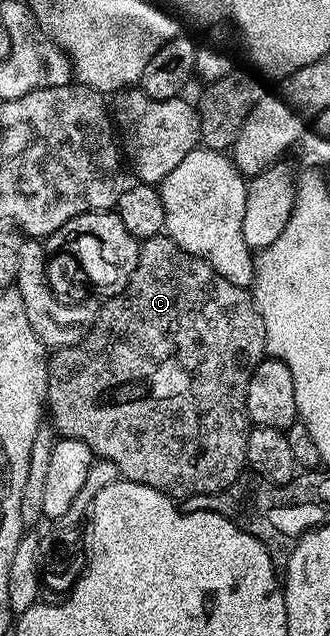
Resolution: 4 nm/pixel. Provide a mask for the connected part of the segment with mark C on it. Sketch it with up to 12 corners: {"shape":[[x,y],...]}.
{"shape":[[166,235],[47,362],[59,437],[167,497],[247,465],[247,289]]}

